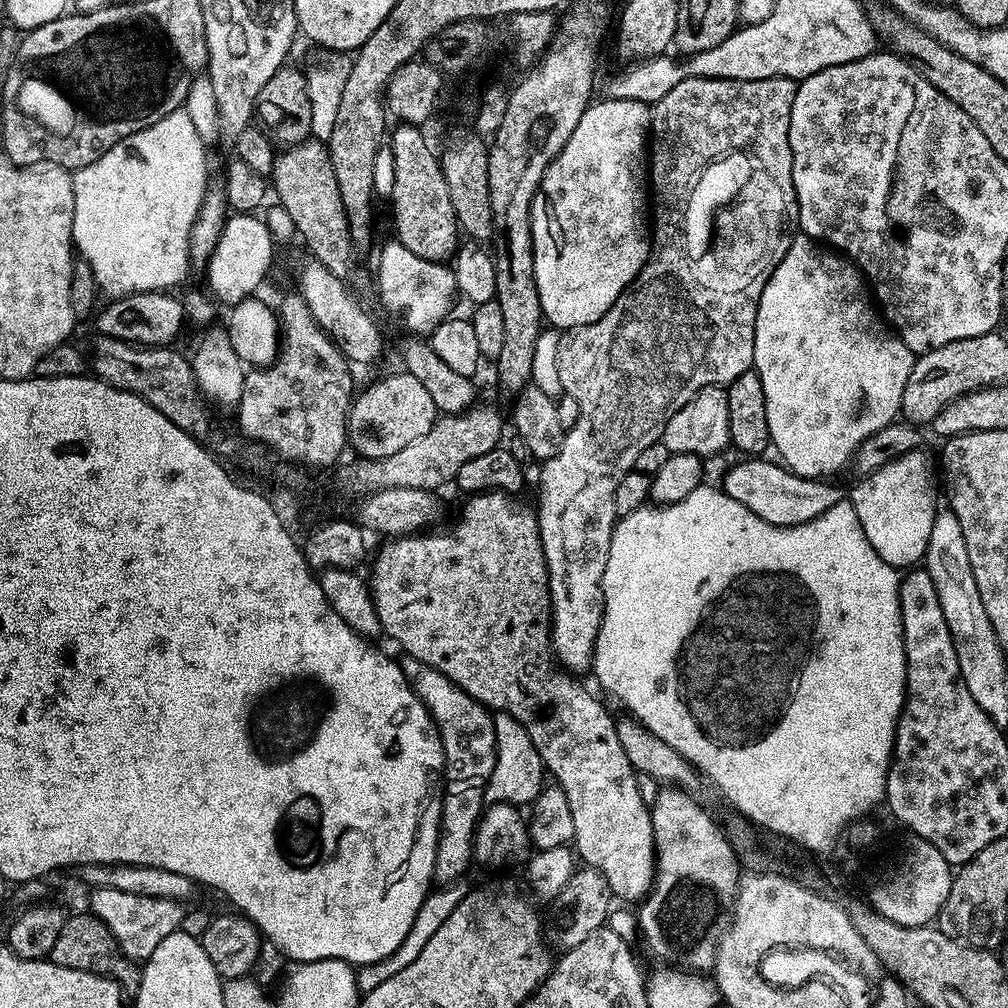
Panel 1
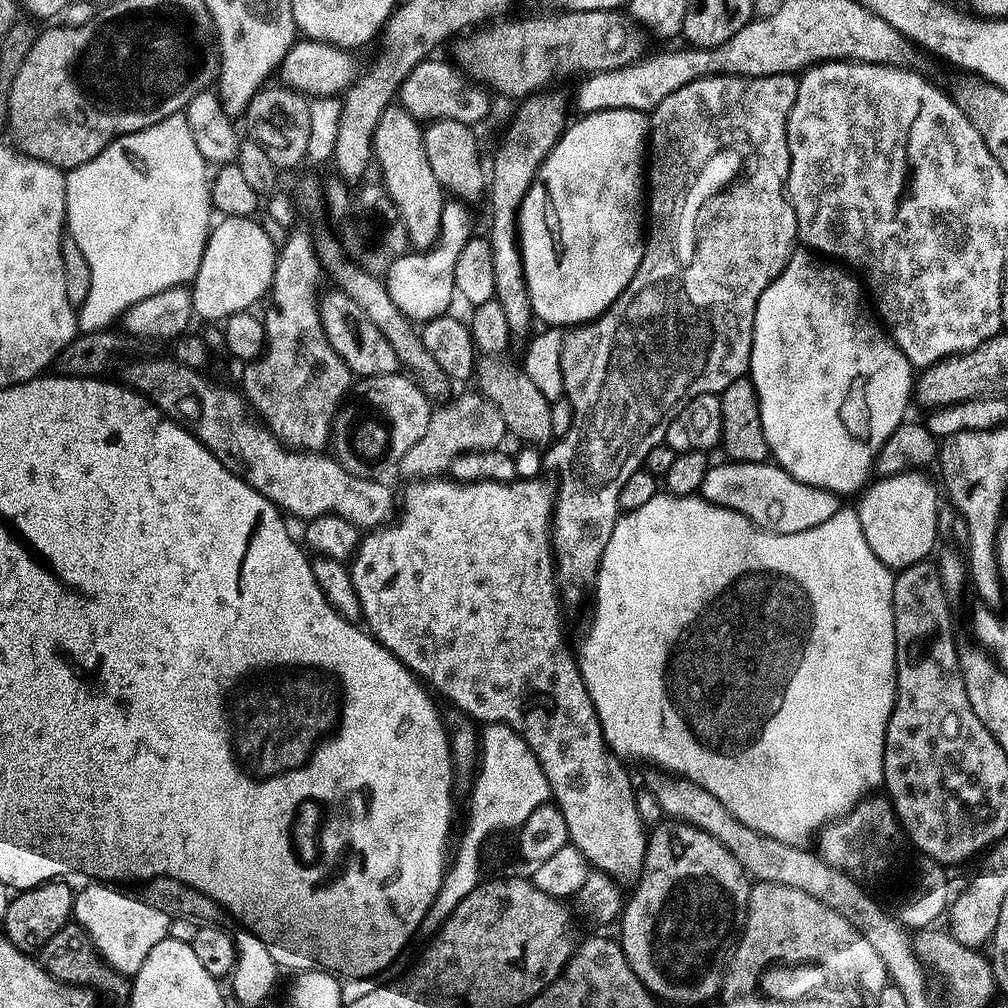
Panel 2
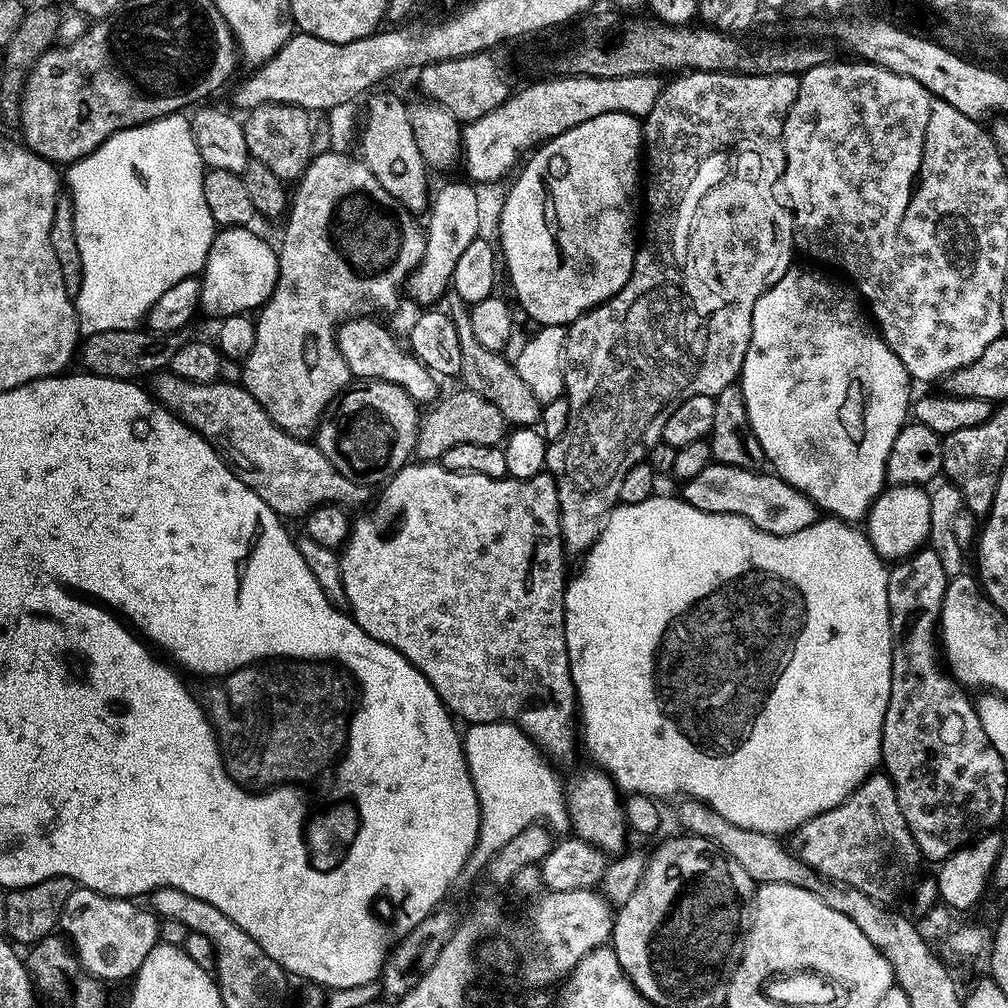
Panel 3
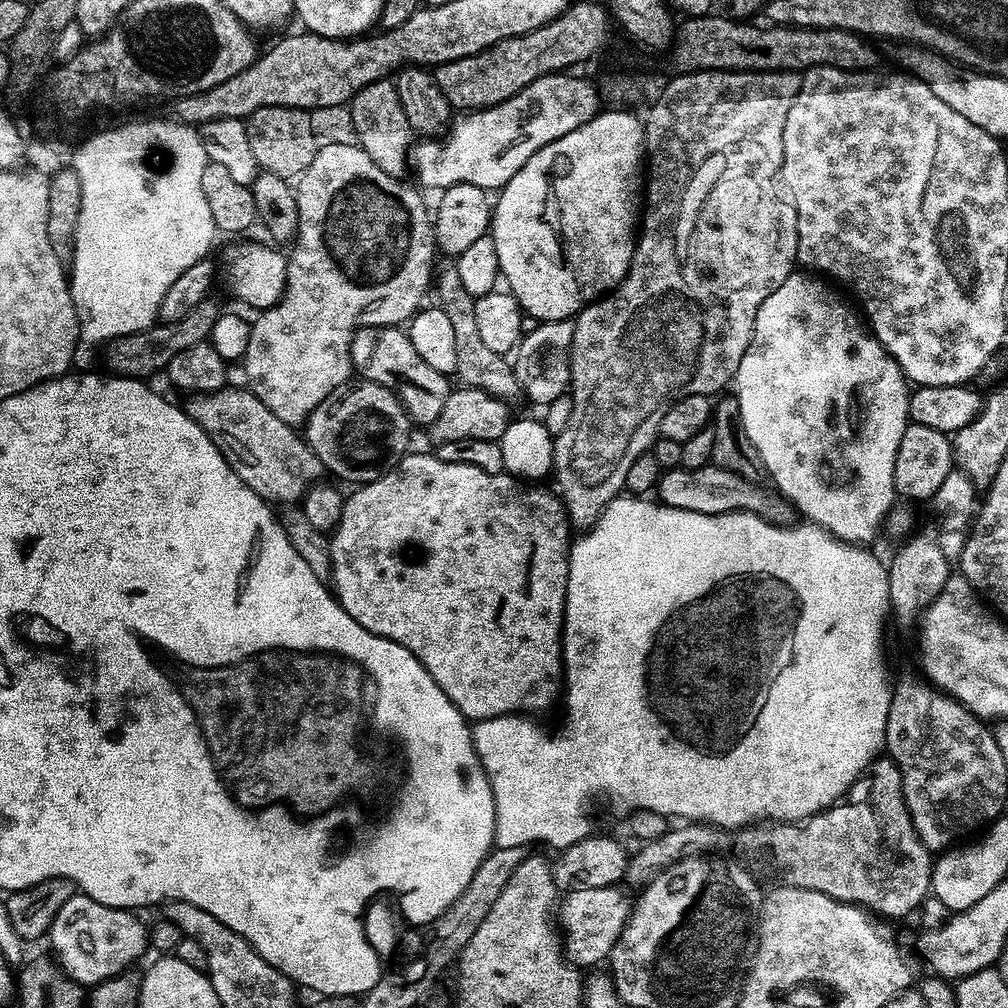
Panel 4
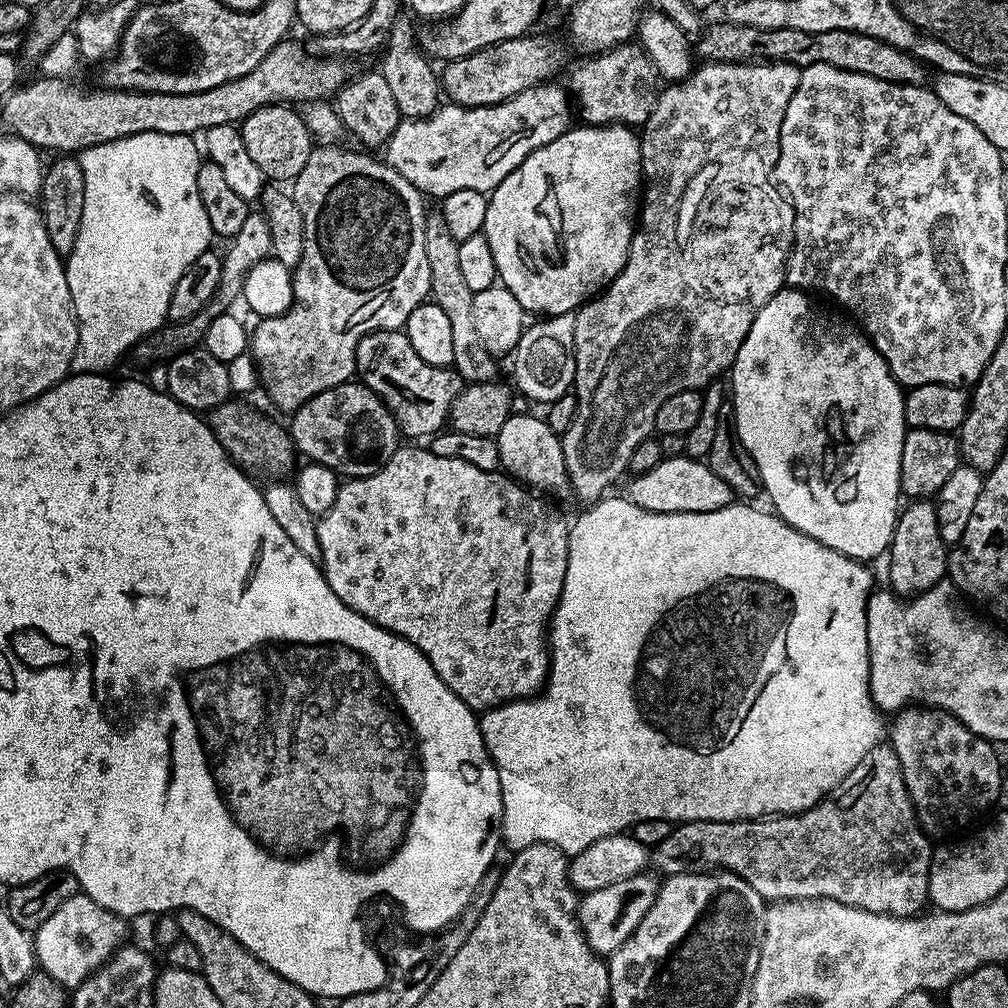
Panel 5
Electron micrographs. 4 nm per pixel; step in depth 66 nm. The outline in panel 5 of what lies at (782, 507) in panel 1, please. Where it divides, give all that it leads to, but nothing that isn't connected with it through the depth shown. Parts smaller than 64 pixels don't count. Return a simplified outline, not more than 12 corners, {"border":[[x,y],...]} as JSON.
{"border":[[665,457],[637,473],[628,498],[656,513],[733,503],[701,459]]}

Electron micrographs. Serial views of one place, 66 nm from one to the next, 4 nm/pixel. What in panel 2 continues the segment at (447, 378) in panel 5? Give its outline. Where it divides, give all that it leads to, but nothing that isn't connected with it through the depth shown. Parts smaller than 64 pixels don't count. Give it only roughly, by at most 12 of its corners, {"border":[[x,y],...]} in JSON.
{"border":[[325,291],[320,321],[357,377],[399,369],[397,355],[357,302]]}

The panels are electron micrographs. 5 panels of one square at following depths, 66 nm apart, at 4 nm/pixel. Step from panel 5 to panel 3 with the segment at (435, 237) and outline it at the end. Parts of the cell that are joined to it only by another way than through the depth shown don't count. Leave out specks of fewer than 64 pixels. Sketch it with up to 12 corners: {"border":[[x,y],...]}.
{"border":[[462,298],[446,311],[462,346],[463,387],[494,402],[517,428],[539,425],[542,406],[507,355],[486,350]]}

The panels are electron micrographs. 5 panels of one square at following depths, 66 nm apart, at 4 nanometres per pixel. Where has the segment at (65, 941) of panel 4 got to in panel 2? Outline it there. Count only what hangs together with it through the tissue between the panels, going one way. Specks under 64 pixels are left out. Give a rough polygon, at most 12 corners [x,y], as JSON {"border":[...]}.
{"border":[[104,882],[72,920],[112,969],[135,977],[170,918]]}

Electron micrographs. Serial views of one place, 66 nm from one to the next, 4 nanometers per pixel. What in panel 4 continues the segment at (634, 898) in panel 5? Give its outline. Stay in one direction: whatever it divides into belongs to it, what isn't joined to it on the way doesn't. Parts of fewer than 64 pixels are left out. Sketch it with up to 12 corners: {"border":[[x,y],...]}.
{"border":[[620,884],[567,893],[558,924],[573,964],[611,957],[634,900]]}

